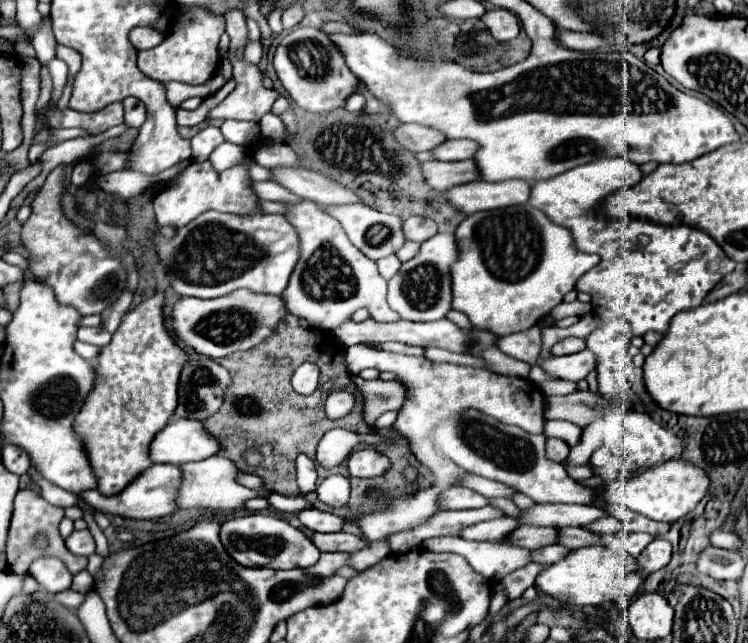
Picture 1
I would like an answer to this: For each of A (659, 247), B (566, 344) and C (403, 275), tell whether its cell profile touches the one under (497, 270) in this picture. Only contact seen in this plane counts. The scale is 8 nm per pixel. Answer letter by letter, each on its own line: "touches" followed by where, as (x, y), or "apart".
A: touches (573, 240)
B: apart
C: touches (449, 270)

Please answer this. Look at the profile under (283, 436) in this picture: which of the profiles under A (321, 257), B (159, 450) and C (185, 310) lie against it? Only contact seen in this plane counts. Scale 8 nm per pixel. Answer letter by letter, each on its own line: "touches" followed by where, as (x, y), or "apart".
A: touches (319, 329)
B: touches (213, 436)
C: touches (253, 346)

